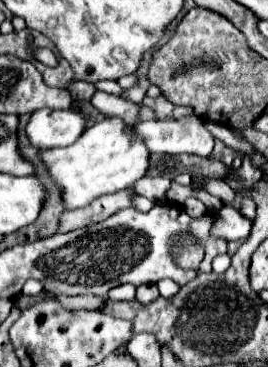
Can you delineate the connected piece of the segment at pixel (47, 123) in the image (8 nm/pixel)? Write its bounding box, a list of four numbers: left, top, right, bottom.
[25,109,85,149]

